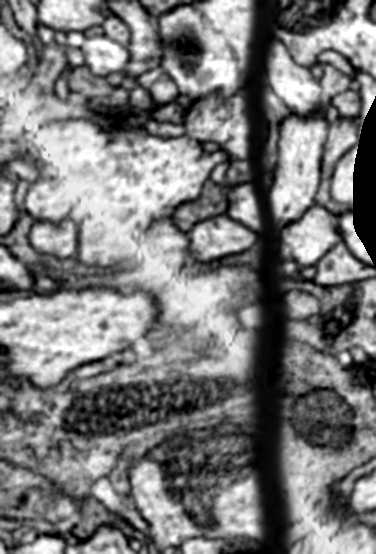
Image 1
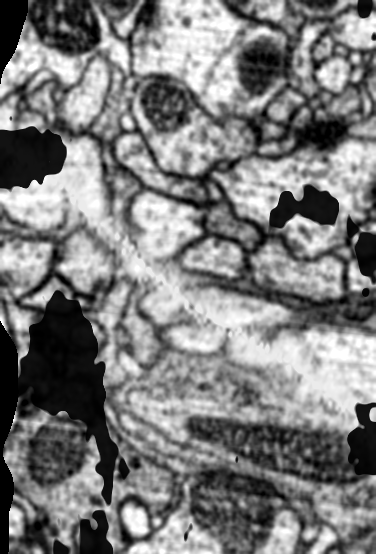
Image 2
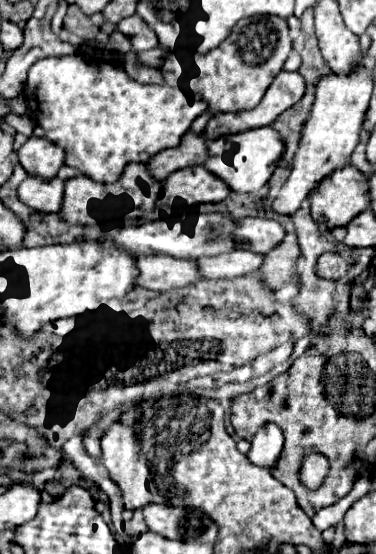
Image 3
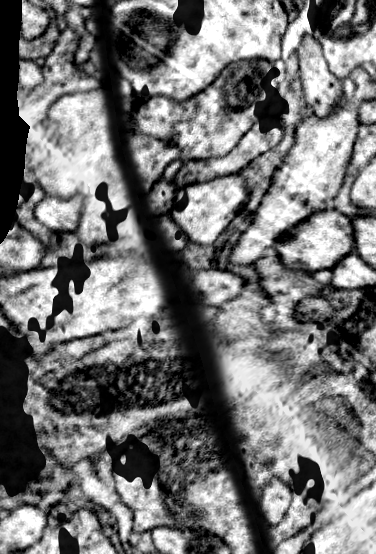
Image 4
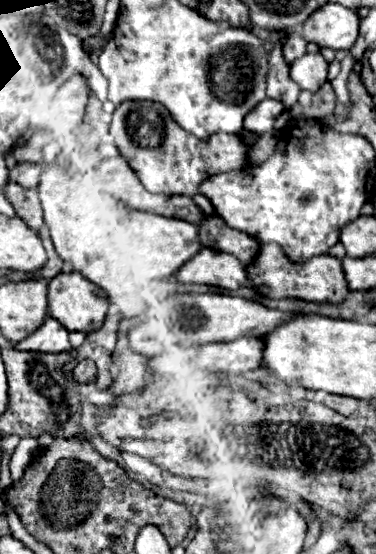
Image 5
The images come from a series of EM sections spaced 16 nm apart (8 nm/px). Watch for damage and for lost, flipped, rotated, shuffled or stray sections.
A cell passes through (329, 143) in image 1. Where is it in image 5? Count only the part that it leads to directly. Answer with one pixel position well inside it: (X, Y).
(26, 201)

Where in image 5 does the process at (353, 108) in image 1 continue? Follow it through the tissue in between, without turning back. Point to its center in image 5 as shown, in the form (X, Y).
(26, 175)

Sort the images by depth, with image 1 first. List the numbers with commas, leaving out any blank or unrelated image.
1, 2, 3, 4, 5

